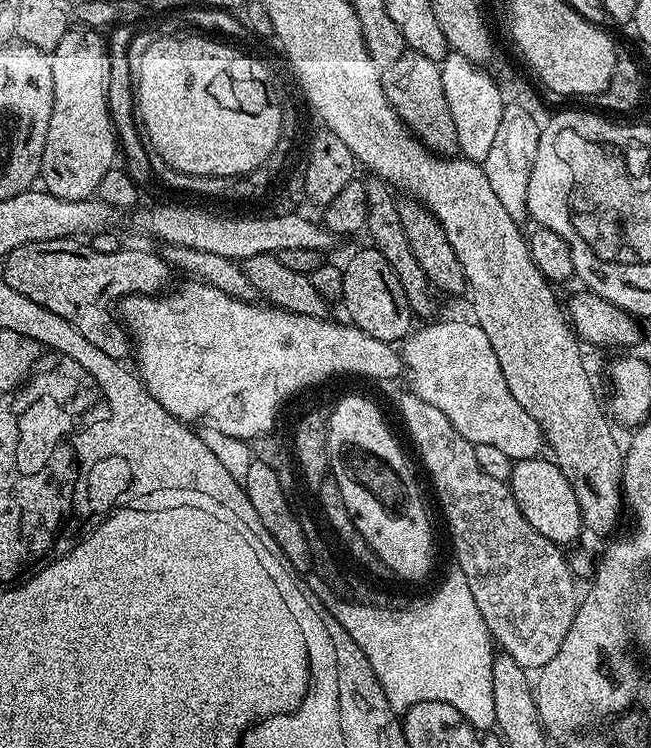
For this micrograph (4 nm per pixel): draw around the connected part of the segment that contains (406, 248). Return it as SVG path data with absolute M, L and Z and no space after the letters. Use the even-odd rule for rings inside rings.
M369 175L367 179L363 181L368 199L368 217L364 227L366 236L372 239L369 240L371 247L377 248L382 254L382 258L386 258L386 262L390 262L390 270L394 270L394 274L398 274L398 282L402 282L402 290L406 290L413 317L435 317L437 315L437 313L435 314L436 304L432 301L434 289L429 284L422 266L418 266L418 258L414 258L414 250L410 250L410 242L406 242L406 230L402 230L400 204L398 200L395 200L397 197L394 195L393 189L385 184L379 176Z

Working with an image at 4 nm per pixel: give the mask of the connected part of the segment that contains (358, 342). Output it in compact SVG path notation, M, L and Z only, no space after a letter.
M186 282L180 288L180 292L169 291L167 294L137 294L134 296L125 296L119 301L118 312L122 317L122 323L130 337L131 343L134 345L134 360L136 356L135 371L141 380L148 386L148 393L158 402L162 402L162 406L166 406L166 410L170 410L170 414L174 414L174 418L184 421L185 424L193 426L201 422L218 426L221 430L235 433L237 436L256 435L256 432L270 430L278 423L276 415L280 412L280 403L287 396L292 396L295 392L300 392L303 388L308 388L311 384L320 384L323 380L328 380L331 376L348 376L356 374L374 380L392 380L403 375L403 357L401 353L389 341L384 341L370 337L357 326L343 322L344 324L331 324L331 319L310 318L302 314L294 314L293 312L283 312L281 308L265 306L263 303L248 303L240 301L230 294L223 293L222 290L216 289L215 286L199 282Z

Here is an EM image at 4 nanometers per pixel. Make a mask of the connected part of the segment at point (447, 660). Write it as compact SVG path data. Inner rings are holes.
M452 566L448 577L440 584L440 589L429 600L416 604L413 608L379 608L376 604L341 603L329 595L328 588L318 579L318 576L307 573L304 586L309 589L314 600L323 608L330 610L340 625L354 638L355 644L366 654L374 674L378 674L378 682L382 682L382 690L386 690L386 698L390 706L398 714L407 712L410 706L418 702L446 702L446 706L454 706L470 726L478 730L492 728L494 718L494 641L487 630L486 622L474 597L470 594L466 574L457 566Z

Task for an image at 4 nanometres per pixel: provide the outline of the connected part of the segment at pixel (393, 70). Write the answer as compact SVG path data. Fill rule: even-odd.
M405 50L402 58L383 69L384 93L390 106L398 114L401 123L430 152L438 156L455 157L459 153L458 130L454 130L454 118L450 118L450 106L446 106L446 90L442 86L440 64L422 54Z

